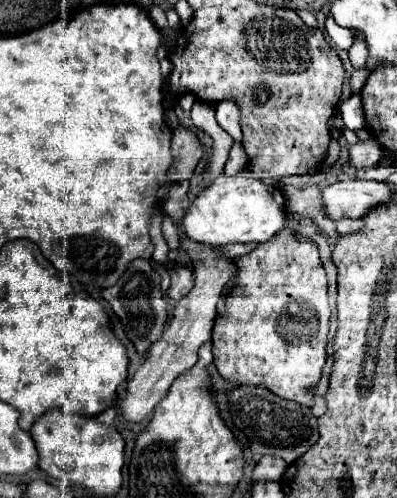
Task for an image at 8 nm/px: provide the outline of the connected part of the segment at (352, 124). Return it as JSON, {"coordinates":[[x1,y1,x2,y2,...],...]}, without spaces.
{"coordinates":[[355,92,351,94,347,100,343,100,339,104,343,122,349,130,361,130,365,126,365,118,363,118,363,102,361,102,361,94]]}

